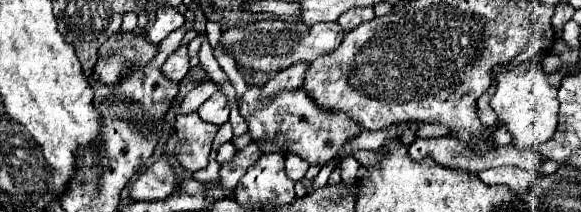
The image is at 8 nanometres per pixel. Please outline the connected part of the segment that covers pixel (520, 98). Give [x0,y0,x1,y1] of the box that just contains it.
[491,62,560,150]

